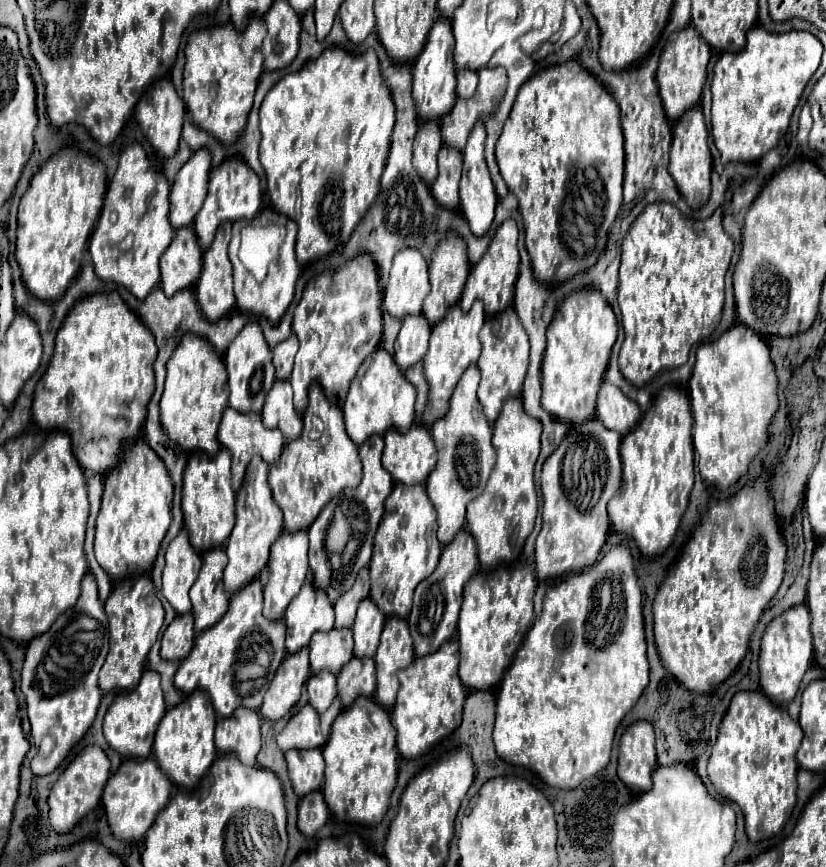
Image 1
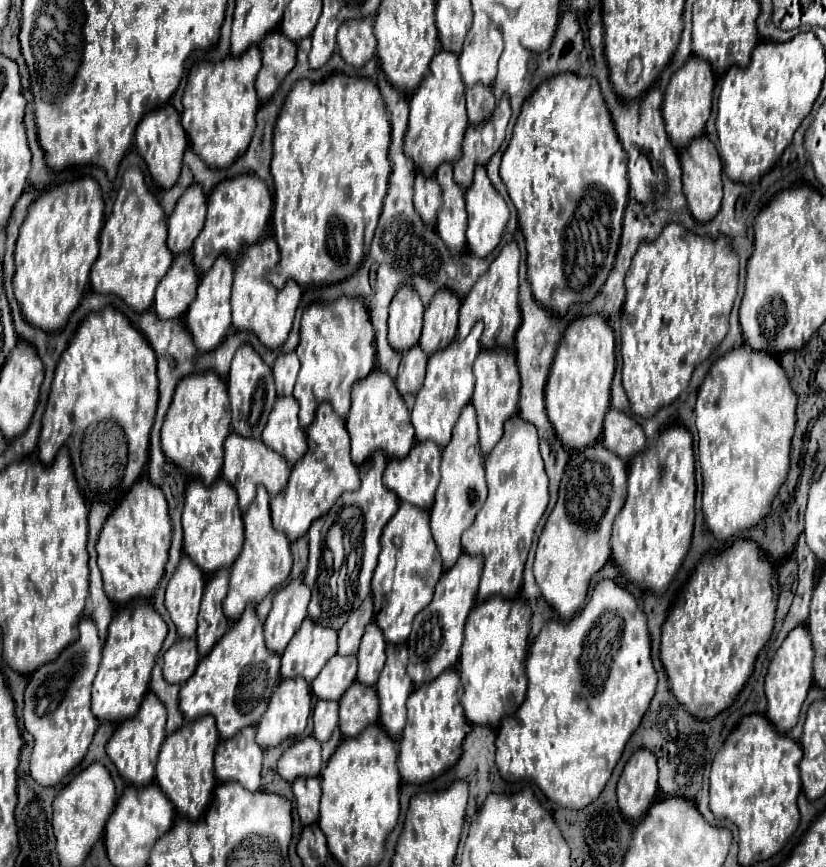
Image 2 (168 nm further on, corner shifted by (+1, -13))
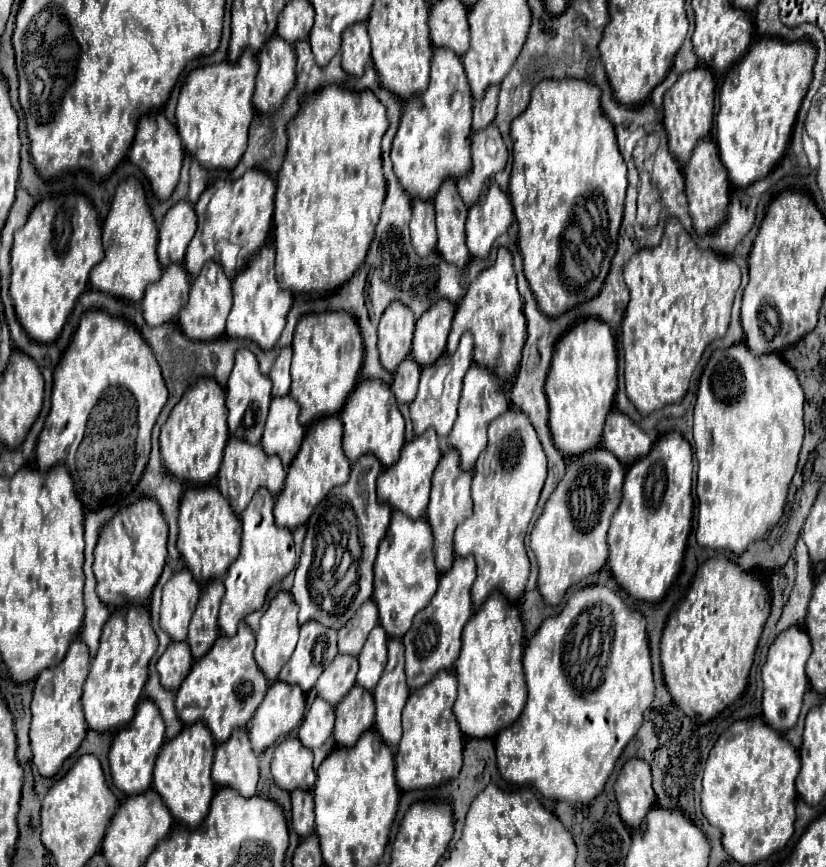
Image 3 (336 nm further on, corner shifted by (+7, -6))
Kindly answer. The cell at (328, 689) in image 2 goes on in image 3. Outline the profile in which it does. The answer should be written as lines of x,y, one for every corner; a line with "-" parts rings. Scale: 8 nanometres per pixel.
338,654
336,660
332,660
332,664
328,664
328,668
320,674
314,688
320,698
336,706
346,696
346,692
354,686
356,672
358,672
356,656

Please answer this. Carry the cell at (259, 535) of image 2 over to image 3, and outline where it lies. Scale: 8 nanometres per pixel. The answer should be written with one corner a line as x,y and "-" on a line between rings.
258,488
242,512
242,546
238,558
226,572
226,594
220,604
220,628
226,636
234,636
238,622
242,622
250,612
258,610
264,604
266,592
272,584
280,582
294,566
296,566
296,552
292,534
288,528
280,528
274,524
272,516
274,496
266,488

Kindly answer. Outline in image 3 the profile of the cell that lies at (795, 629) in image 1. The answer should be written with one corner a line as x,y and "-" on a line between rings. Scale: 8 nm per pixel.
790,626
788,630
784,630
768,650
768,658
762,668
762,684
764,684
762,716
766,724
776,732
790,730
800,716
802,696
808,688
808,676
804,672
808,656
810,656
810,640
808,634
798,626

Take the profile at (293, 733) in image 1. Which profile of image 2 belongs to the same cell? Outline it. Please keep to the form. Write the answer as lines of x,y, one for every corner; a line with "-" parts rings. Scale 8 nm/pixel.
304,737
296,741
278,759
278,775
288,783
292,783
298,777
318,777
320,769
320,743
314,737

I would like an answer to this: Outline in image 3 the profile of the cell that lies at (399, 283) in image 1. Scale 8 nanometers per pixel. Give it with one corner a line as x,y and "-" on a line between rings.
392,302
384,310
378,324
378,350
380,362
388,372
394,372
410,352
414,322
416,318
412,316
412,310
400,302

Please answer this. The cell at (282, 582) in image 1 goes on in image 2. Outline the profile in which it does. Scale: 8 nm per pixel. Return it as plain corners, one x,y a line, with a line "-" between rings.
302,577
282,587
272,601
272,611
264,623
264,639
268,651
282,655
308,617
310,589
302,583

